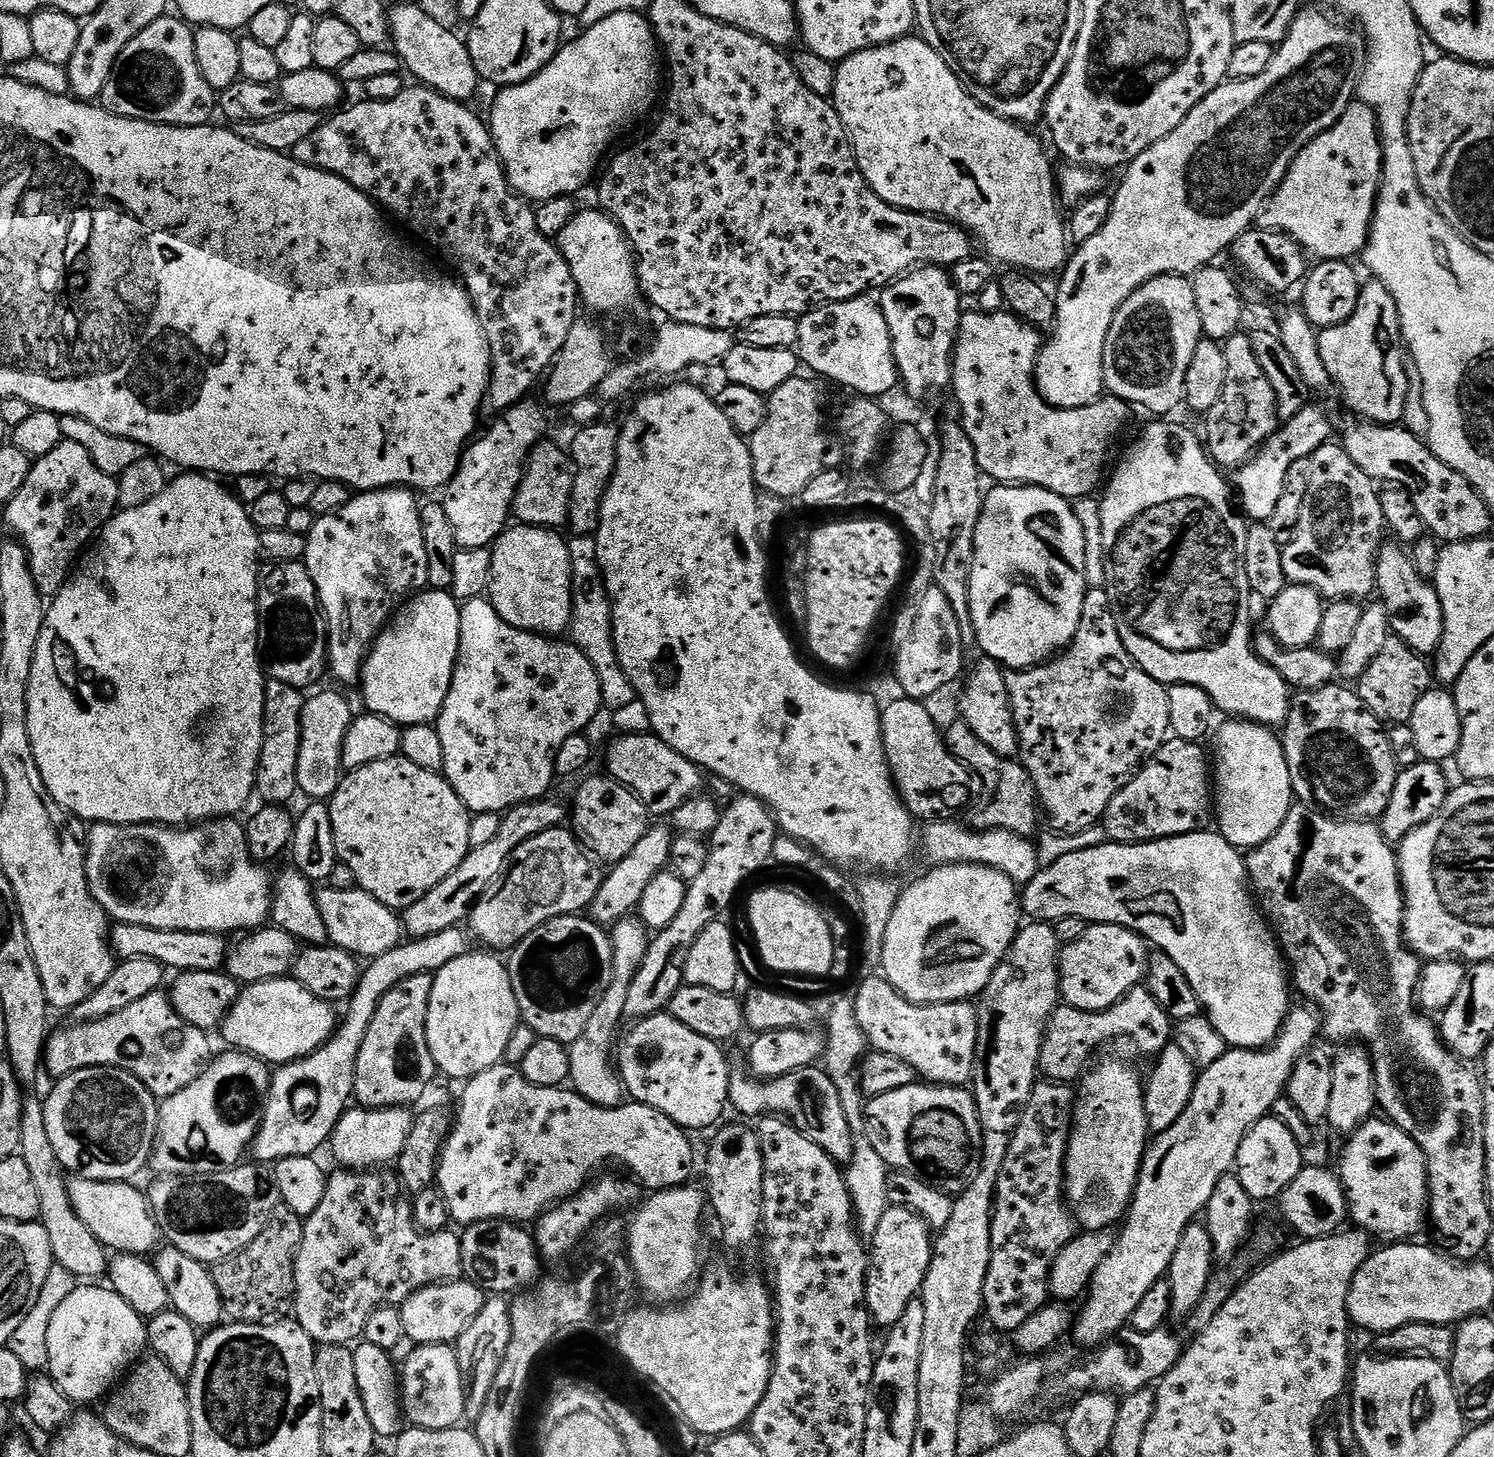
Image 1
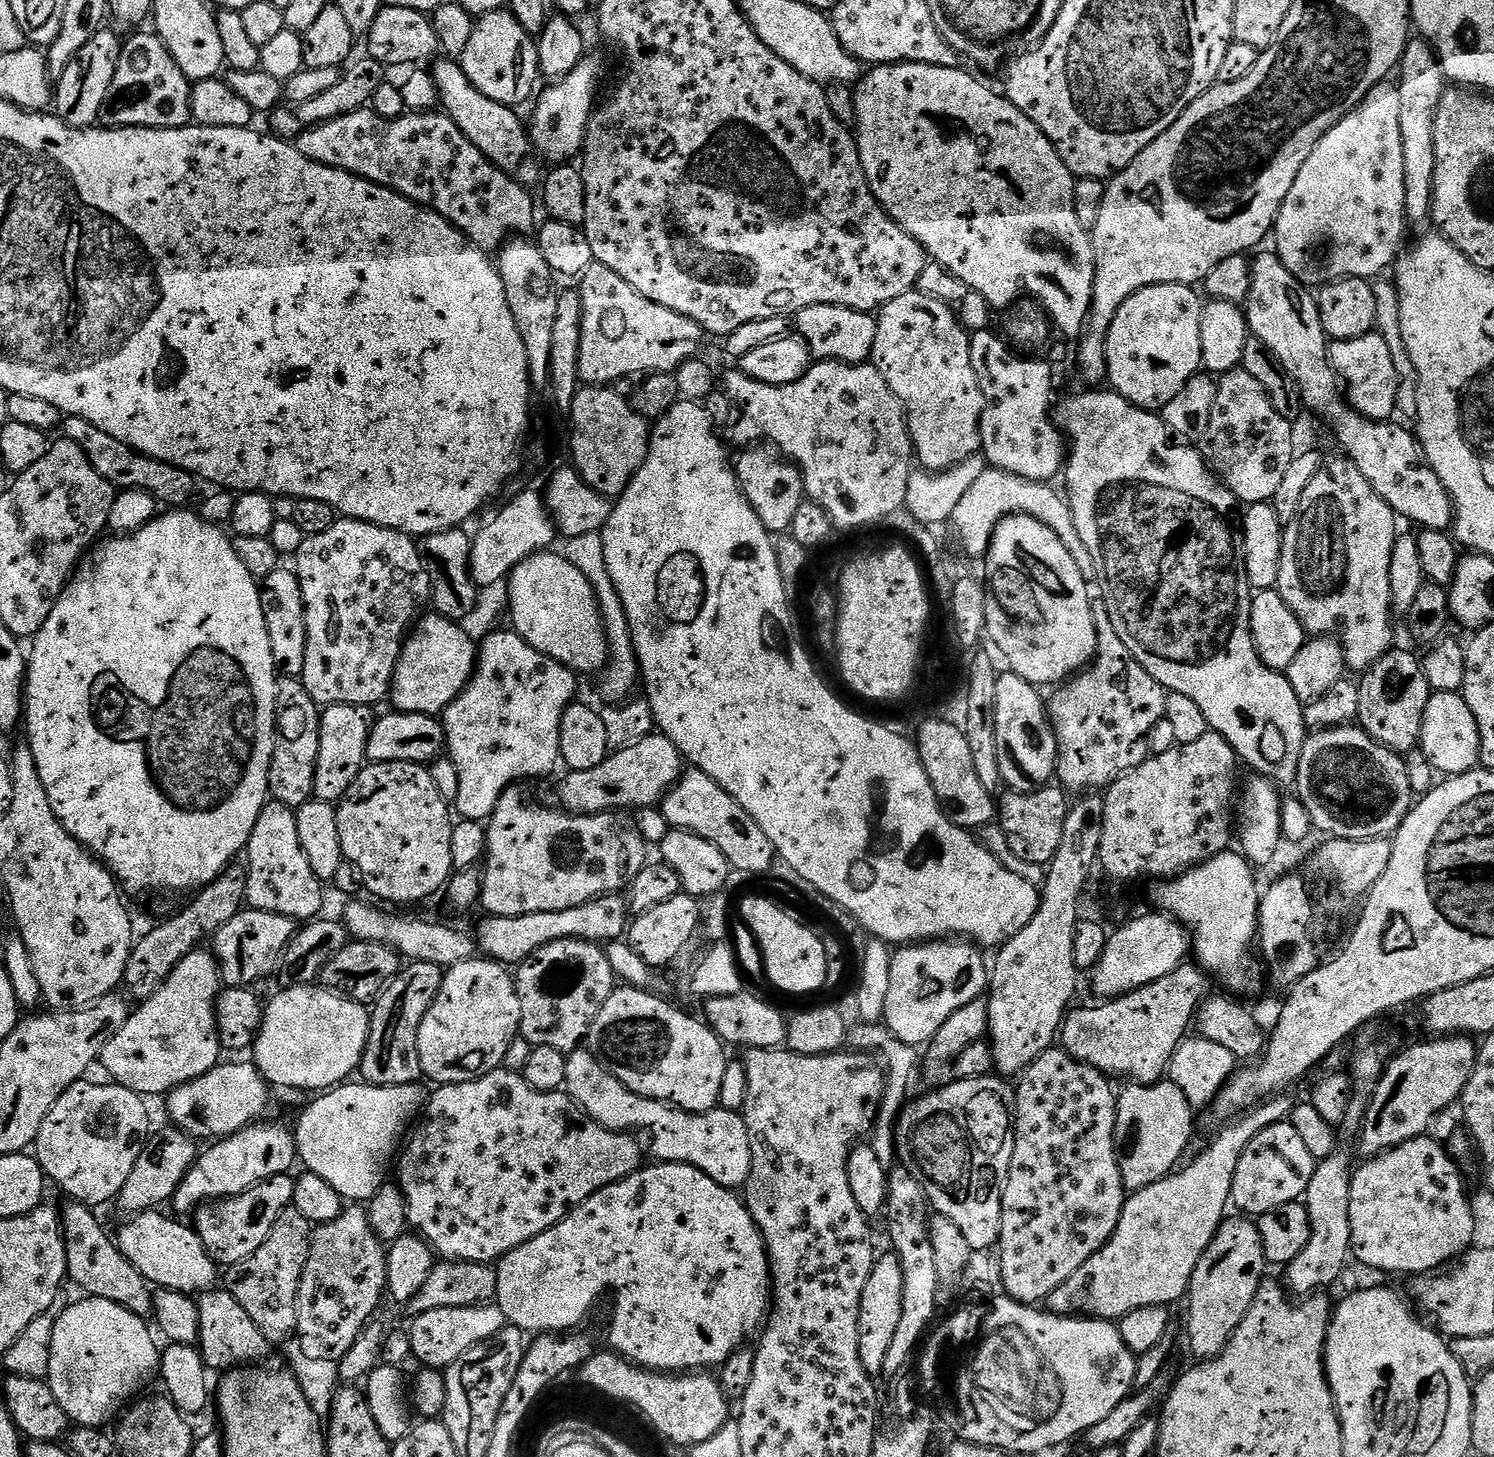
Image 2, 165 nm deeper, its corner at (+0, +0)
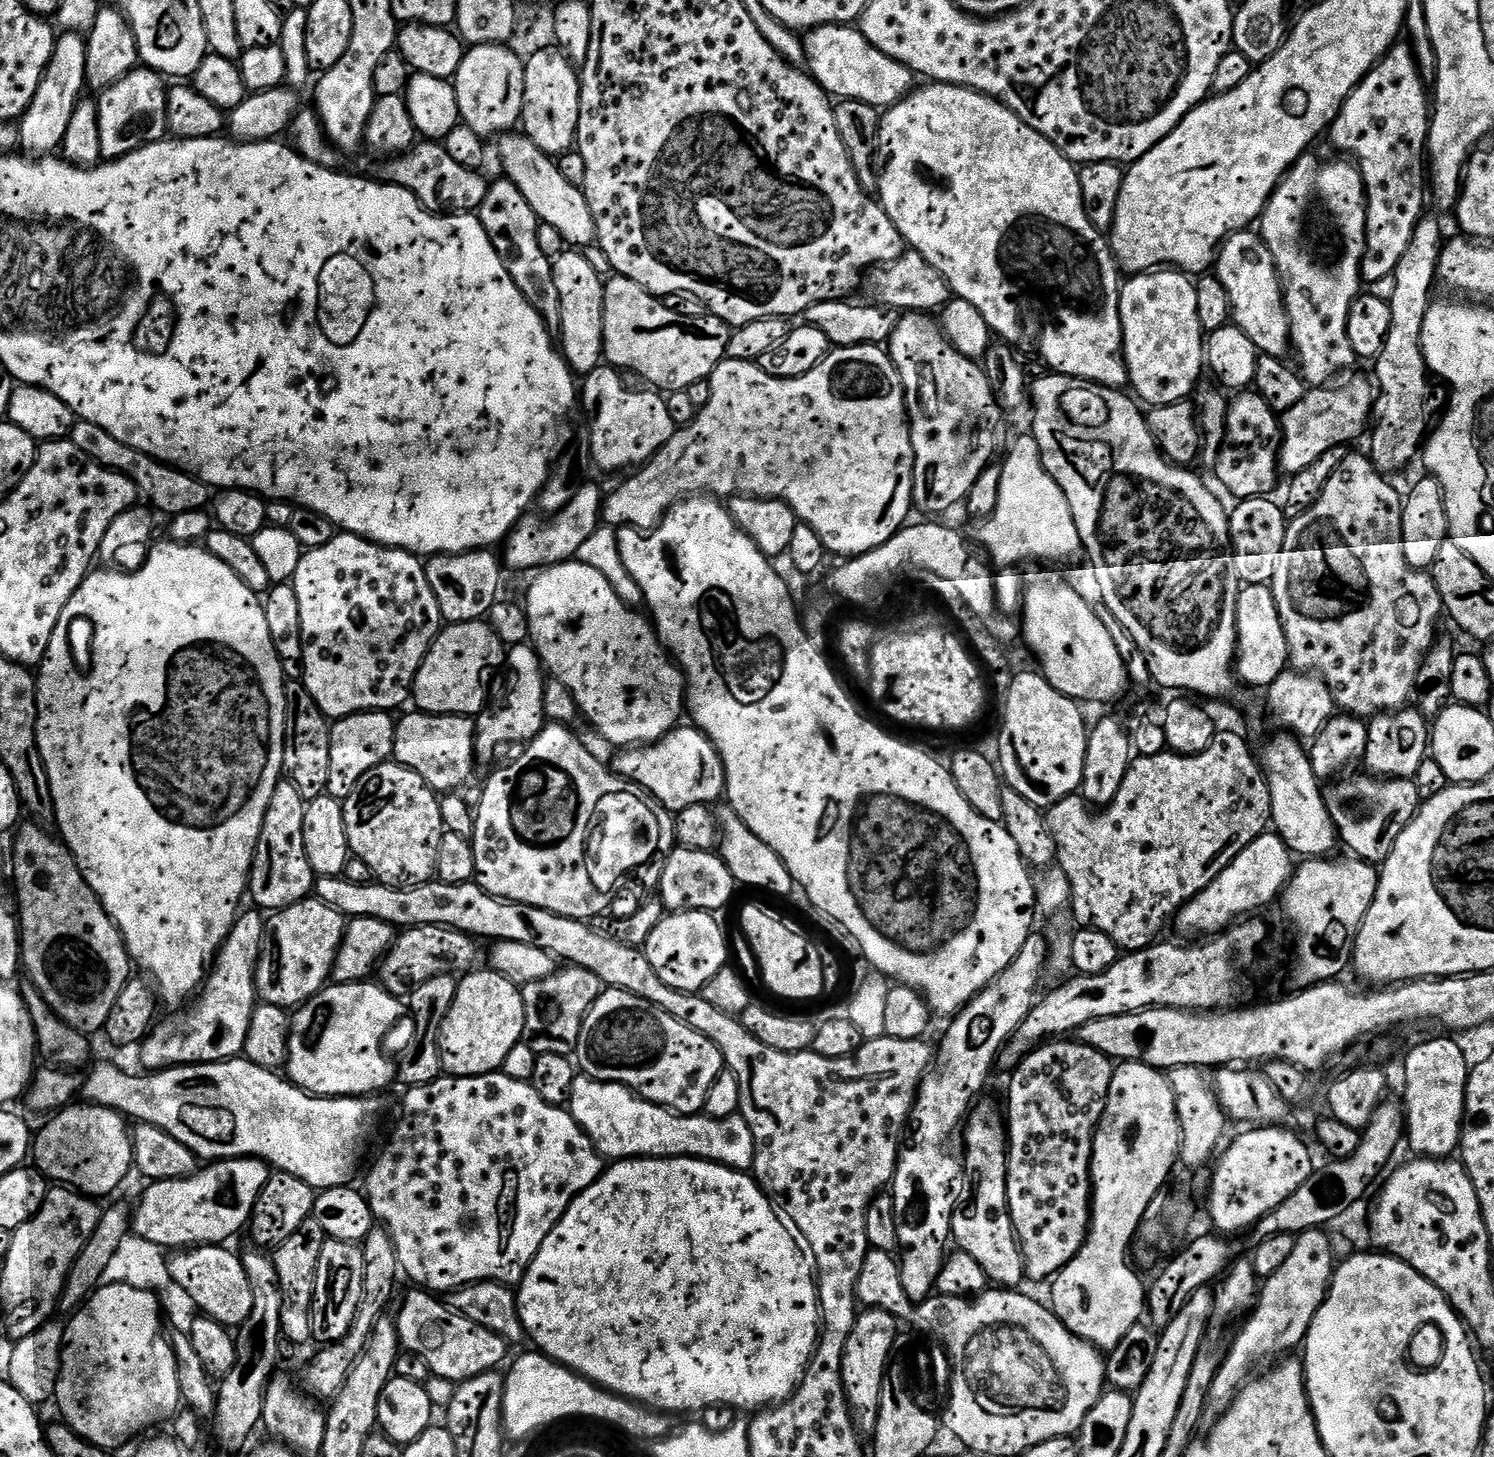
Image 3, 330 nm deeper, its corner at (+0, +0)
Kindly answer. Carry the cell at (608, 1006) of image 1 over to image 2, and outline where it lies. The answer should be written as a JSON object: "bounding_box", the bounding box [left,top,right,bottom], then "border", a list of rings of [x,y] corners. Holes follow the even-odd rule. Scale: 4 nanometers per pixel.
{"bounding_box":[564,1050,752,1189],"border":[[[588,1050],[567,1053],[564,1088],[594,1122],[612,1132],[641,1134],[648,1132],[648,1144],[657,1161],[689,1164],[702,1170],[723,1188],[743,1189],[752,1169],[752,1147],[748,1127],[740,1112],[715,1107],[710,1112],[683,1112],[663,1100],[651,1100],[634,1094]]]}

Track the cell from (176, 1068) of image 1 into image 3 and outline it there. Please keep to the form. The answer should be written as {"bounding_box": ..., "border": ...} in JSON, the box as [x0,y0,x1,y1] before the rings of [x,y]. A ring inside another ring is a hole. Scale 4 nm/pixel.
{"bounding_box":[138,910,266,1069],"border":[[[244,910],[237,915],[236,924],[224,939],[198,995],[180,1010],[185,1012],[169,1020],[161,1019],[144,1037],[138,1051],[145,1069],[179,1068],[182,1064],[217,1064],[223,1060],[235,1060],[243,1053],[246,1034],[250,1032],[250,1018],[258,1003],[256,961],[260,959],[266,942],[265,917],[259,911],[251,911]]]}

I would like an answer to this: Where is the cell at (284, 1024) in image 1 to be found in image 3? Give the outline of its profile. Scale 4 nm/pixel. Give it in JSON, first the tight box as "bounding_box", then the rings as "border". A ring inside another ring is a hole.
{"bounding_box":[287,982,406,1096],"border":[[[376,982],[329,983],[313,1000],[308,1000],[291,1013],[287,1079],[297,1088],[314,1096],[367,1096],[382,1091],[391,1080],[397,1079],[396,1064],[384,1057],[384,1039],[403,1016],[405,1019],[406,1004],[400,998],[397,993],[387,992]]]}

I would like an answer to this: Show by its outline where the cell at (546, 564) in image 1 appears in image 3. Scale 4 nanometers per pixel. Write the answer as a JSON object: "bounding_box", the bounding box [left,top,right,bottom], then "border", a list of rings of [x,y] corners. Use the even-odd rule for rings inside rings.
{"bounding_box":[526,558,686,750],"border":[[[575,558],[565,560],[563,564],[554,564],[537,571],[535,576],[536,581],[528,588],[528,604],[526,603],[530,643],[536,649],[536,653],[540,655],[540,662],[550,673],[551,679],[562,682],[562,686],[566,686],[566,690],[570,690],[570,694],[574,694],[574,702],[579,715],[583,719],[585,716],[596,727],[597,734],[606,743],[613,744],[613,749],[616,750],[641,744],[653,744],[654,741],[661,740],[665,734],[677,727],[679,720],[676,719],[679,718],[680,712],[682,716],[686,708],[686,681],[680,665],[672,659],[664,645],[661,644],[651,619],[643,611],[633,610],[621,602],[618,594],[614,594],[610,582],[606,582],[606,578],[602,578],[602,574],[598,574],[598,570],[594,570],[594,566],[586,566],[581,560]]]}

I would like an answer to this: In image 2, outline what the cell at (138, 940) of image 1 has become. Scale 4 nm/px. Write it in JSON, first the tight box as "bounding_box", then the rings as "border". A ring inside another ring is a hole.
{"bounding_box":[210,907,298,988],"border":[[[249,907],[242,910],[210,941],[211,951],[220,965],[220,979],[229,988],[256,986],[259,980],[275,973],[280,966],[288,944],[298,931],[297,921],[282,914],[270,914],[266,910]]]}

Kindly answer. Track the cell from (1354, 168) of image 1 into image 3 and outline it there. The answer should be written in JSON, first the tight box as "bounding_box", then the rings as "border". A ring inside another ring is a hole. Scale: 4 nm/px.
{"bounding_box":[1330,42,1430,283],"border":[[[1397,42],[1346,98],[1330,129],[1337,153],[1354,161],[1368,191],[1368,250],[1360,271],[1367,283],[1387,281],[1396,271],[1398,258],[1406,254],[1416,224],[1426,212],[1430,92],[1424,88],[1411,43]]]}

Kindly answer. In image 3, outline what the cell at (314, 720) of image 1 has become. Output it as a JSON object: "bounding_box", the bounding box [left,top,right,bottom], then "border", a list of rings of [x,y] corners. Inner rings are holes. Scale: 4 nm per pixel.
{"bounding_box":[327,712,396,801],"border":[[[359,712],[344,716],[330,728],[330,778],[327,795],[344,801],[370,770],[393,759],[396,720],[387,712]]]}

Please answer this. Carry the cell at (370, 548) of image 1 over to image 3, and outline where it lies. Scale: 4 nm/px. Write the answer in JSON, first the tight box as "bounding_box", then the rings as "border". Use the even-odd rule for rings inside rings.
{"bounding_box":[290,534,442,721],"border":[[[337,534],[326,546],[309,548],[298,562],[295,576],[290,581],[292,589],[298,594],[298,610],[302,613],[302,642],[304,643],[304,674],[302,683],[305,690],[314,698],[318,710],[328,717],[329,721],[341,720],[344,716],[353,716],[359,712],[387,712],[392,708],[400,708],[409,703],[414,692],[416,675],[440,632],[442,621],[438,610],[438,598],[434,598],[434,590],[430,590],[430,582],[426,582],[426,574],[421,557],[399,548],[382,548],[370,540],[351,534]]]}

